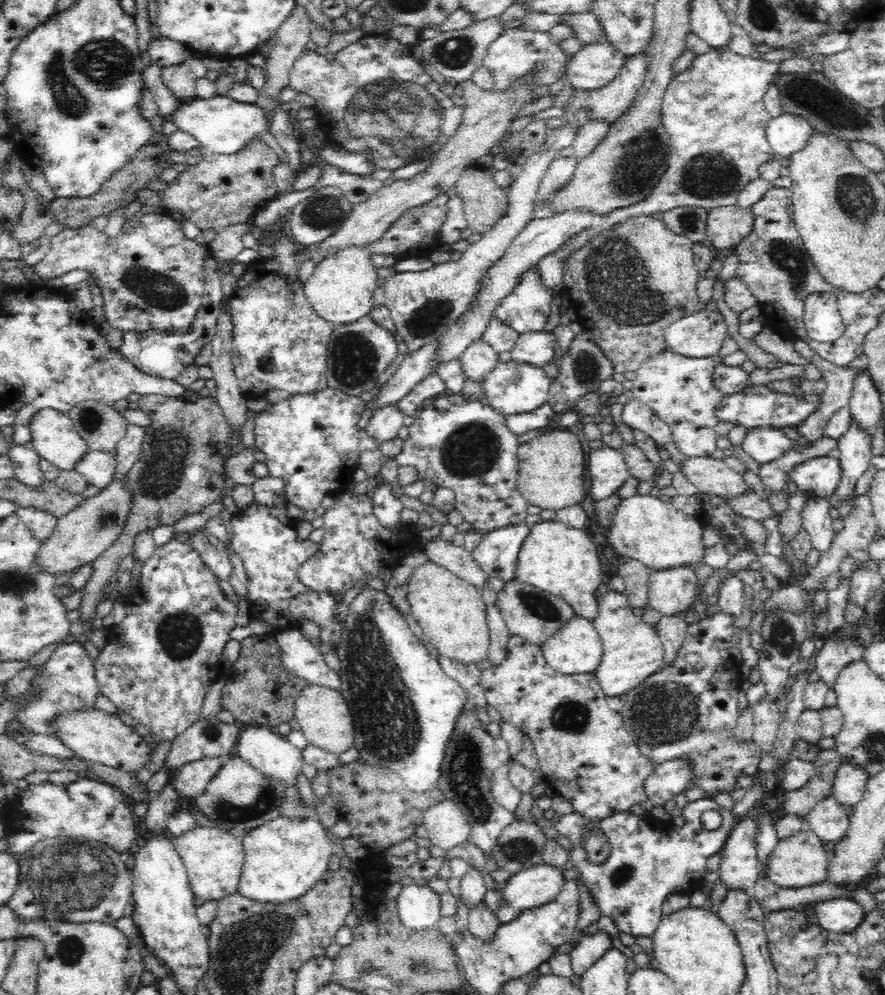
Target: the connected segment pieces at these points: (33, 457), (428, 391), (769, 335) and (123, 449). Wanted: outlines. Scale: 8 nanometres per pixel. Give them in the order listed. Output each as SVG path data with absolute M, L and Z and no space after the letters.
M10 442L10 450L6 452L14 465L14 476L20 479L29 488L40 488L45 480L44 473L40 468L42 457L36 449L26 448L24 444Z
M433 371L430 376L416 384L396 405L400 407L404 416L414 415L416 418L418 408L422 408L430 400L434 400L442 394L446 394L446 383L438 376L437 371Z
M768 324L764 325L763 330L753 340L763 351L774 354L782 363L801 364L803 367L811 363L808 362L808 359L800 356L793 348L794 341L792 339L788 339L780 333L772 331Z
M128 423L126 434L118 441L115 448L118 466L114 470L114 479L126 475L140 458L144 438L146 438L146 427Z

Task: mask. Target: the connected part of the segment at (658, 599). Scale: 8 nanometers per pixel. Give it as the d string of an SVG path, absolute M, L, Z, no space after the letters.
M689 566L651 571L647 607L656 610L662 617L678 616L694 609L698 588L694 568Z

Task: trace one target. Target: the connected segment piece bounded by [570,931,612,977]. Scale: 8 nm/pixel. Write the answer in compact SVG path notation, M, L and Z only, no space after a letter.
M601 931L591 935L584 934L570 952L574 974L580 977L590 966L594 965L594 962L602 958L606 950L611 948L612 937L610 935Z

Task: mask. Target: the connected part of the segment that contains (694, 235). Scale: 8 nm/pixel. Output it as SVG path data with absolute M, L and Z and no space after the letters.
M682 206L664 213L663 222L668 231L702 243L707 239L708 214L709 210L704 208Z

